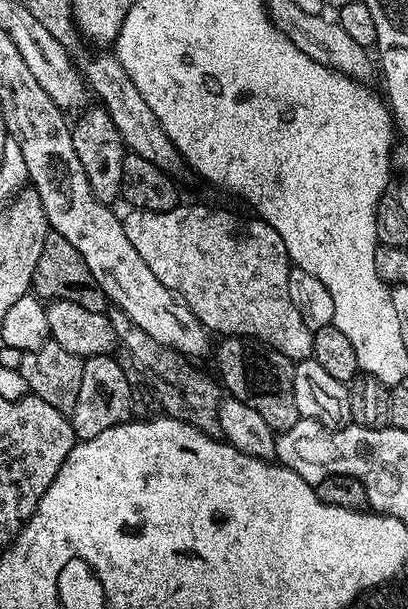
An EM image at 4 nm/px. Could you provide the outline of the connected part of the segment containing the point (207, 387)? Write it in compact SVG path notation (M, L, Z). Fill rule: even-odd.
M112 307L107 312L108 320L112 322L112 328L116 334L116 342L121 348L130 351L134 361L144 374L144 382L148 384L151 394L160 402L160 407L169 419L177 419L183 423L194 425L207 435L219 436L221 434L218 425L218 409L222 398L222 387L215 378L212 379L204 371L196 368L193 360L183 356L173 347L164 347L150 333L138 329L130 317L122 309Z

